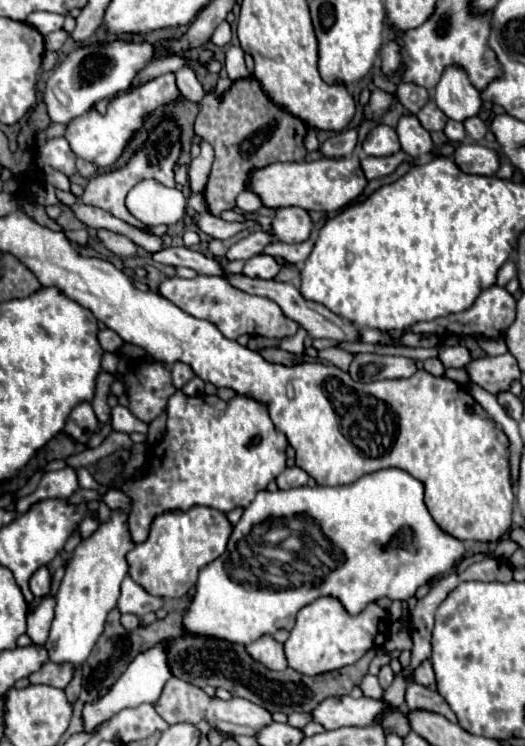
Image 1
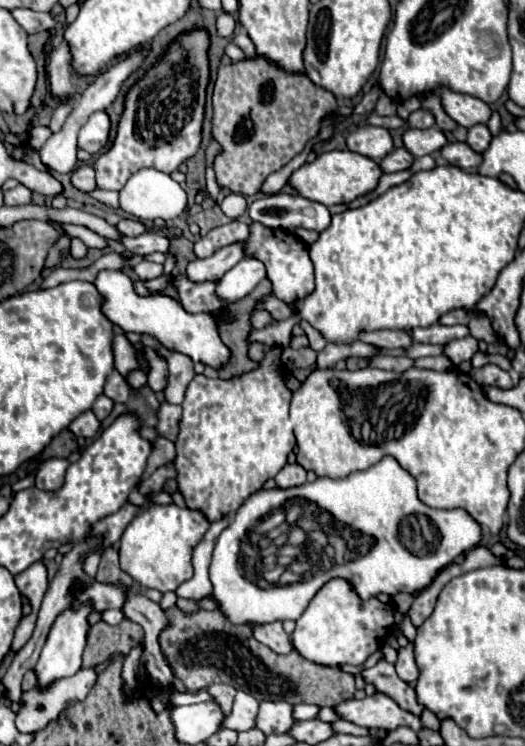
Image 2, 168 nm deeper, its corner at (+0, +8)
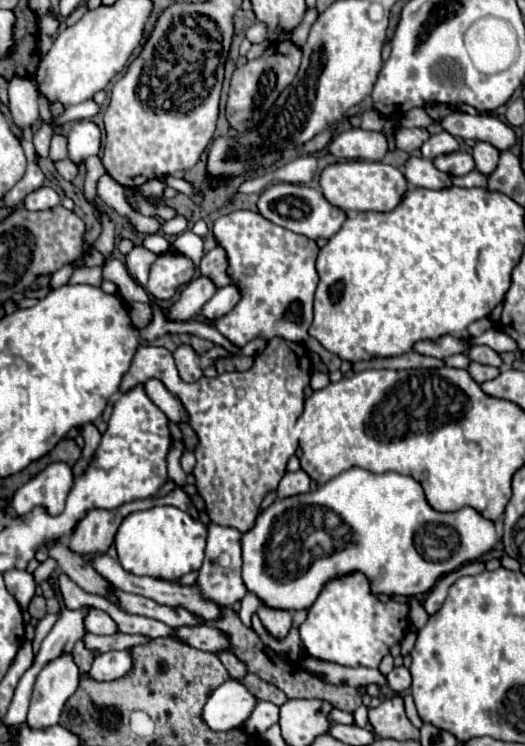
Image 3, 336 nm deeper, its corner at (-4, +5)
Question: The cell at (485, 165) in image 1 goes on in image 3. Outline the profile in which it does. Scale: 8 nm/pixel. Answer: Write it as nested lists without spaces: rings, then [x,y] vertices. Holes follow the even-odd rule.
[[[467,151],[441,155],[433,163],[435,163],[435,167],[439,167],[439,171],[451,173],[451,175],[467,175],[469,171],[475,169],[475,161],[473,161],[471,153],[467,153]]]

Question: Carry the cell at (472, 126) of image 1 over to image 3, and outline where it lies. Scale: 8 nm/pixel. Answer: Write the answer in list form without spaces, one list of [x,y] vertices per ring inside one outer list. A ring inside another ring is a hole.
[[[477,141],[473,145],[473,159],[475,159],[477,171],[483,171],[485,175],[491,175],[495,171],[495,167],[497,167],[499,151],[487,141]]]

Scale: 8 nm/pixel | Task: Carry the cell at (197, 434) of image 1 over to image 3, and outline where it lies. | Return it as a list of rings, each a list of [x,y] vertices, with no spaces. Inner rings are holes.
[[[271,339],[265,351],[255,357],[255,365],[249,371],[223,373],[217,375],[215,379],[201,377],[195,383],[183,383],[179,379],[171,351],[167,351],[165,347],[139,345],[129,371],[121,381],[119,391],[127,393],[133,387],[143,385],[147,379],[159,379],[181,401],[183,409],[187,411],[189,425],[199,437],[199,443],[195,447],[197,463],[193,467],[193,477],[197,493],[205,501],[205,511],[211,523],[235,527],[243,533],[253,527],[263,497],[267,495],[267,491],[277,489],[279,479],[285,475],[289,457],[295,455],[297,451],[295,423],[303,413],[303,389],[309,385],[309,375],[311,375],[311,361],[307,349],[301,343],[291,343],[285,339]]]

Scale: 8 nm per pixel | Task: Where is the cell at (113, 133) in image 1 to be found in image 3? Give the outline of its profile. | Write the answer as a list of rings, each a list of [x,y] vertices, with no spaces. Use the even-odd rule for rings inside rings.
[[[89,119],[77,121],[67,135],[67,143],[69,143],[69,157],[75,163],[81,163],[89,155],[99,155],[99,151],[101,151],[101,129]]]

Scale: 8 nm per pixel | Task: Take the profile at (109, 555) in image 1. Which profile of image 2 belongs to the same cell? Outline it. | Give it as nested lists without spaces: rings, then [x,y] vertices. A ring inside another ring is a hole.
[[[83,604],[79,610],[71,610],[67,608],[53,624],[49,638],[41,650],[41,658],[35,664],[35,676],[37,676],[37,688],[49,688],[55,680],[73,676],[79,668],[81,668],[81,656],[87,644],[87,632],[89,632],[89,624],[87,624],[87,616],[91,612],[89,604]]]

